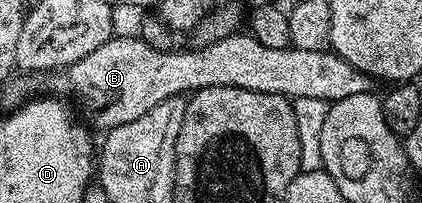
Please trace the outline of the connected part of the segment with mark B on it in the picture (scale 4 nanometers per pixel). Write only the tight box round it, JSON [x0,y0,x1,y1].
[50,32,373,132]

